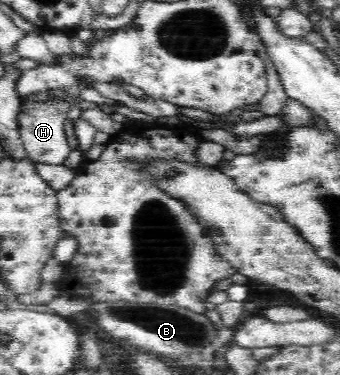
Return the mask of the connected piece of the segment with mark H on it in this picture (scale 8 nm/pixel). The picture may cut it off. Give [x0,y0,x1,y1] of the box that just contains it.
[17,97,76,165]

